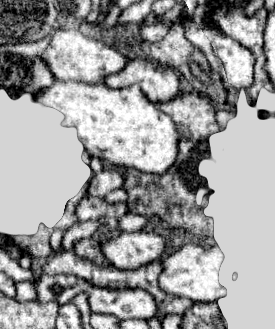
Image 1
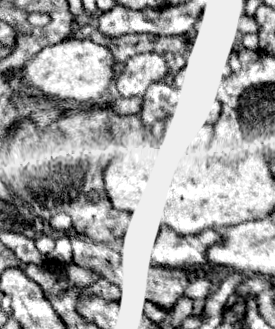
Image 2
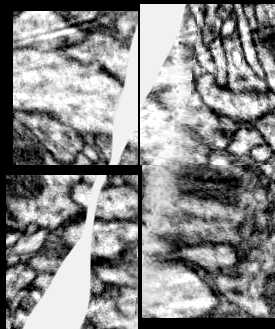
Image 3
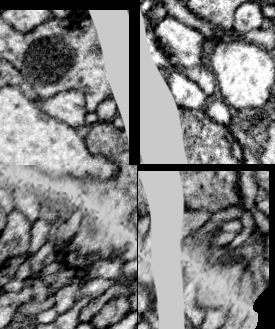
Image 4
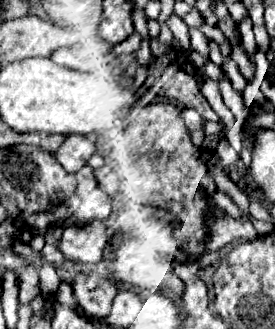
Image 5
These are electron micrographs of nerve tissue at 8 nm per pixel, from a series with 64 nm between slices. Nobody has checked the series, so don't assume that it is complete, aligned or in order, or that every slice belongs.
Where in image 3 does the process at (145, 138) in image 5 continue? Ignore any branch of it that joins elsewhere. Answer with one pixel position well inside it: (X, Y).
(191, 194)

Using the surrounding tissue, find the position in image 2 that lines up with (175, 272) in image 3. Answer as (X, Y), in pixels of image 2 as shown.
(81, 88)

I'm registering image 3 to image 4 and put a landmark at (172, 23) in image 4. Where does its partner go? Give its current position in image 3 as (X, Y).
(60, 242)

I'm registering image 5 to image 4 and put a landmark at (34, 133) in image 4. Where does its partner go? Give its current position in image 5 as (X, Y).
(61, 106)

